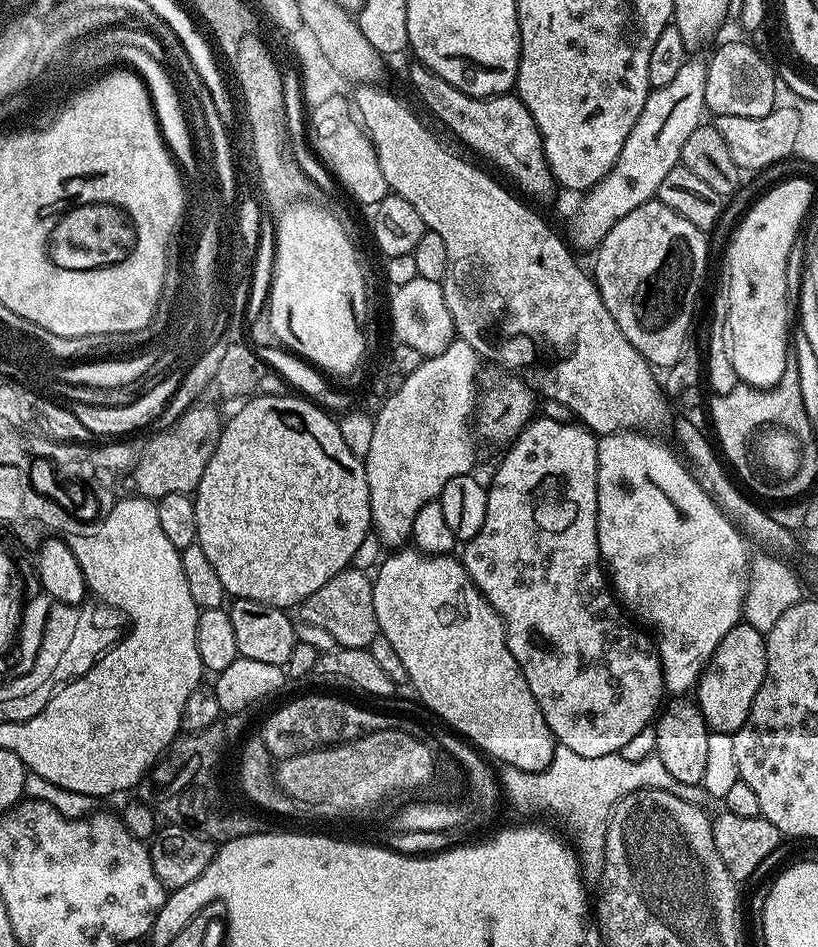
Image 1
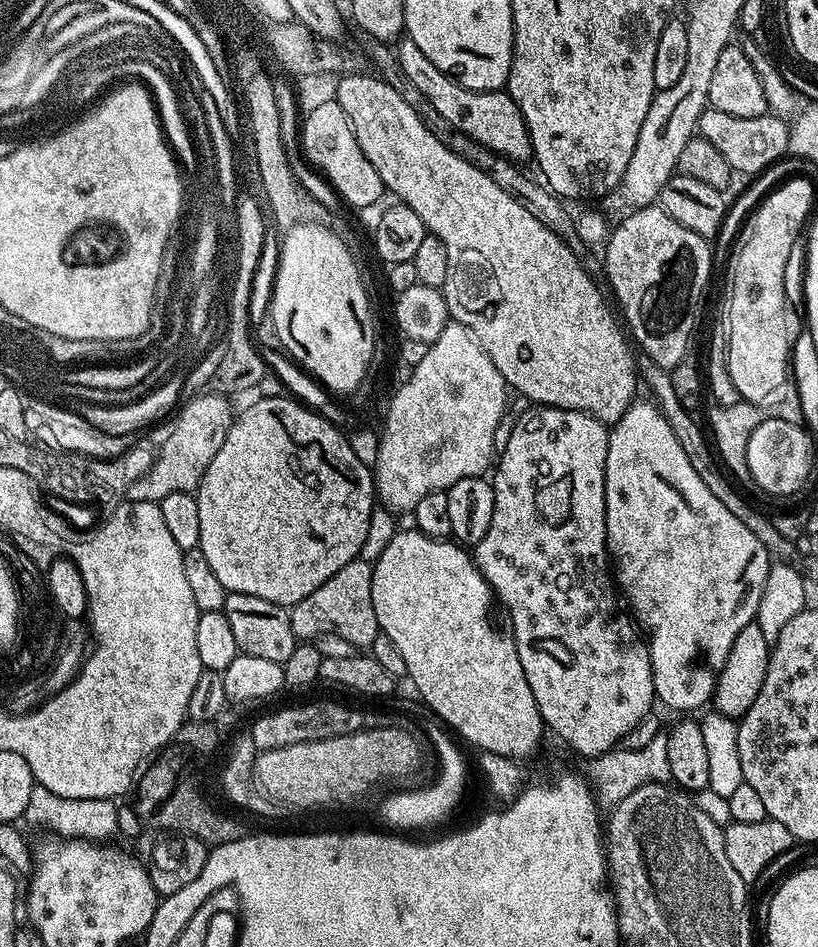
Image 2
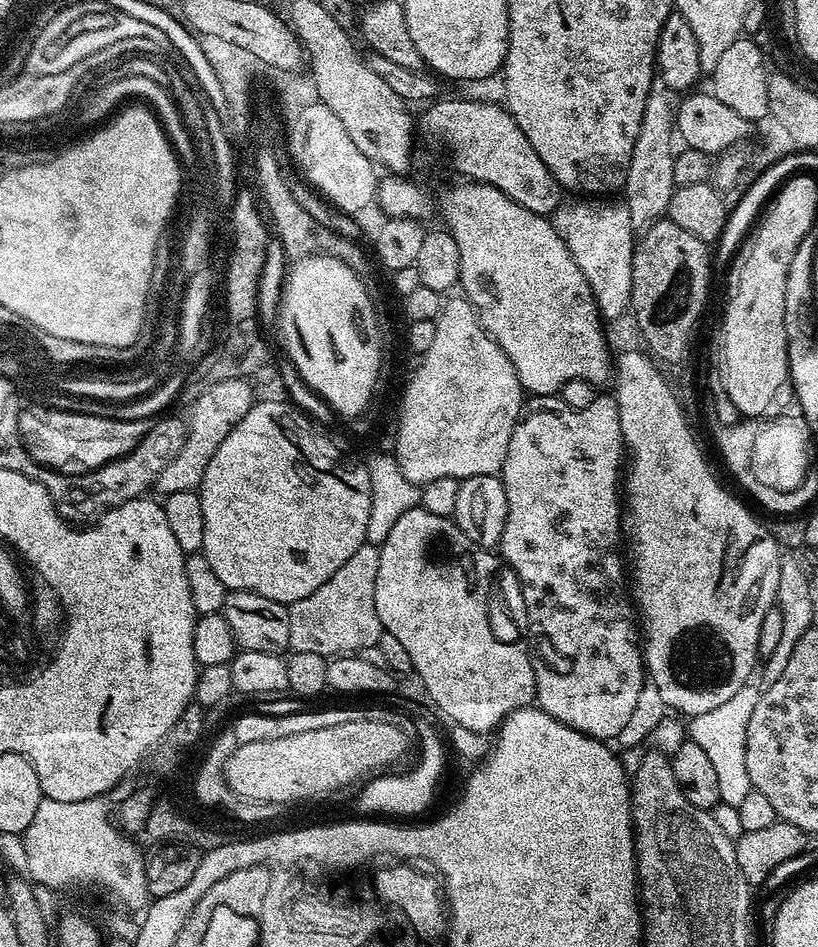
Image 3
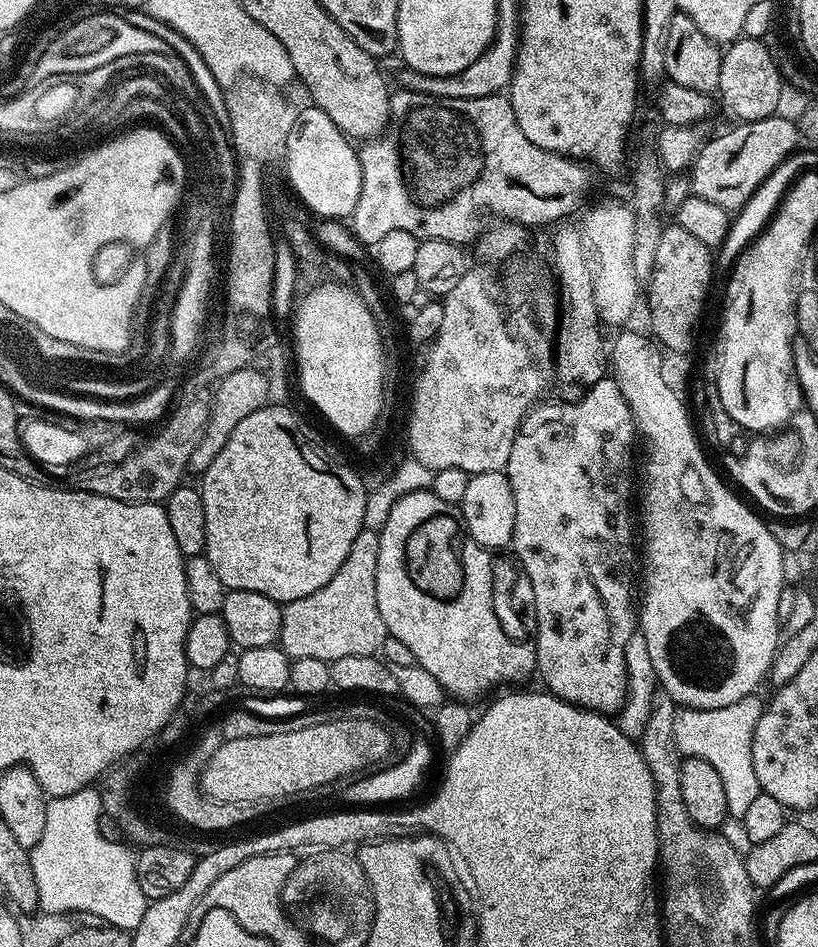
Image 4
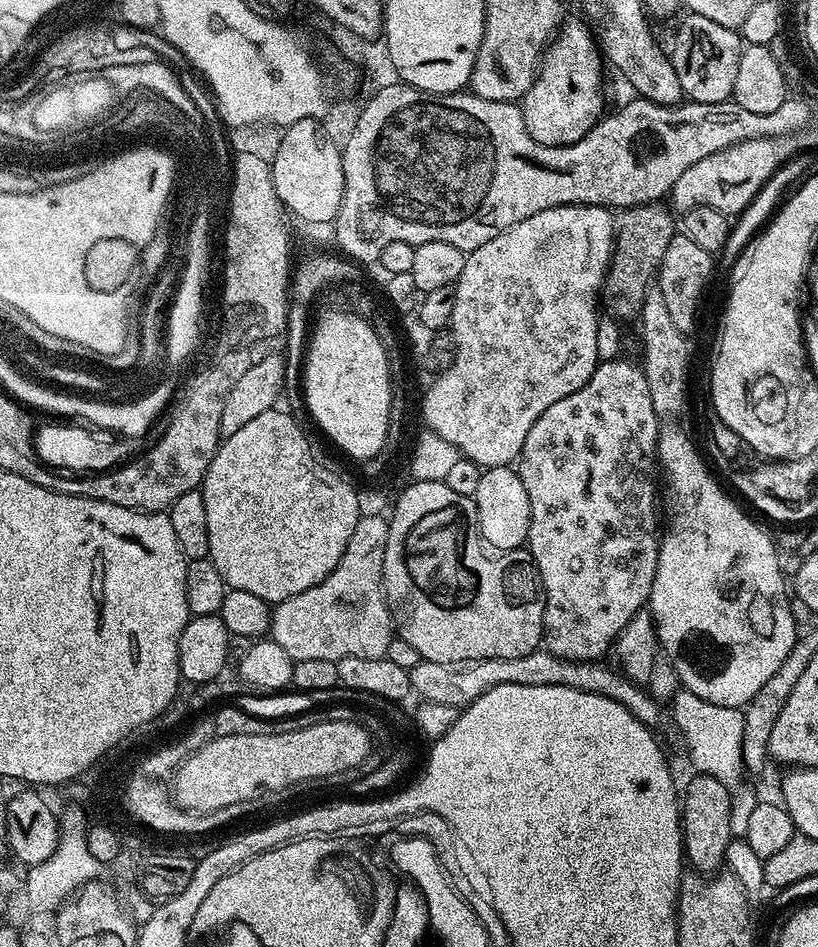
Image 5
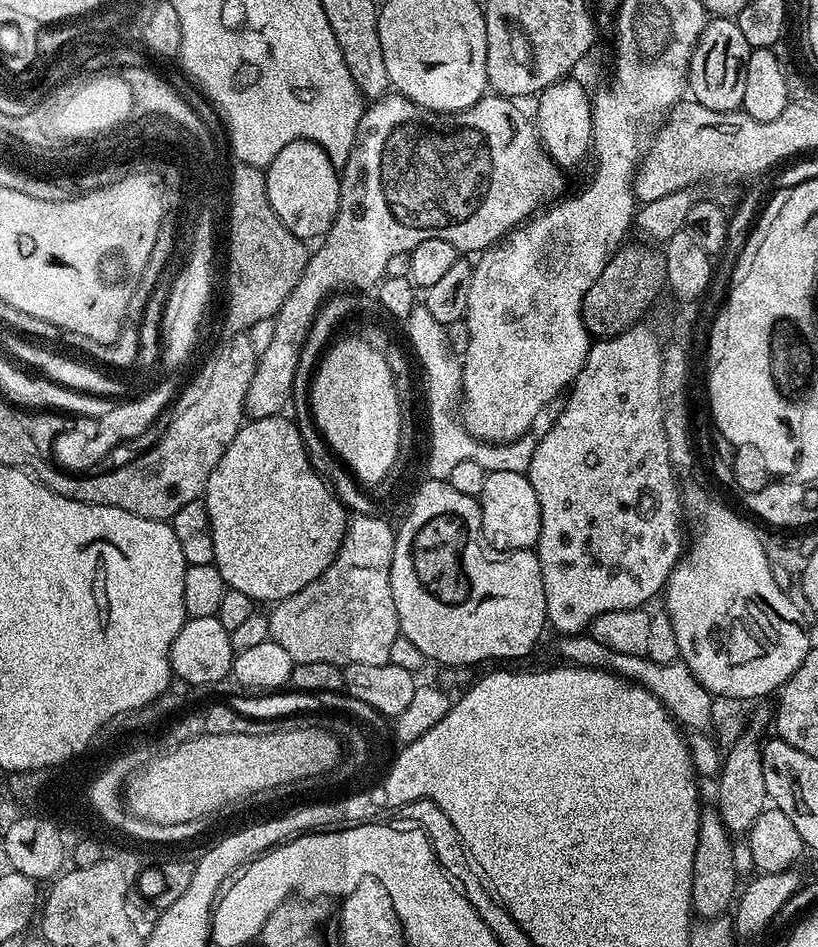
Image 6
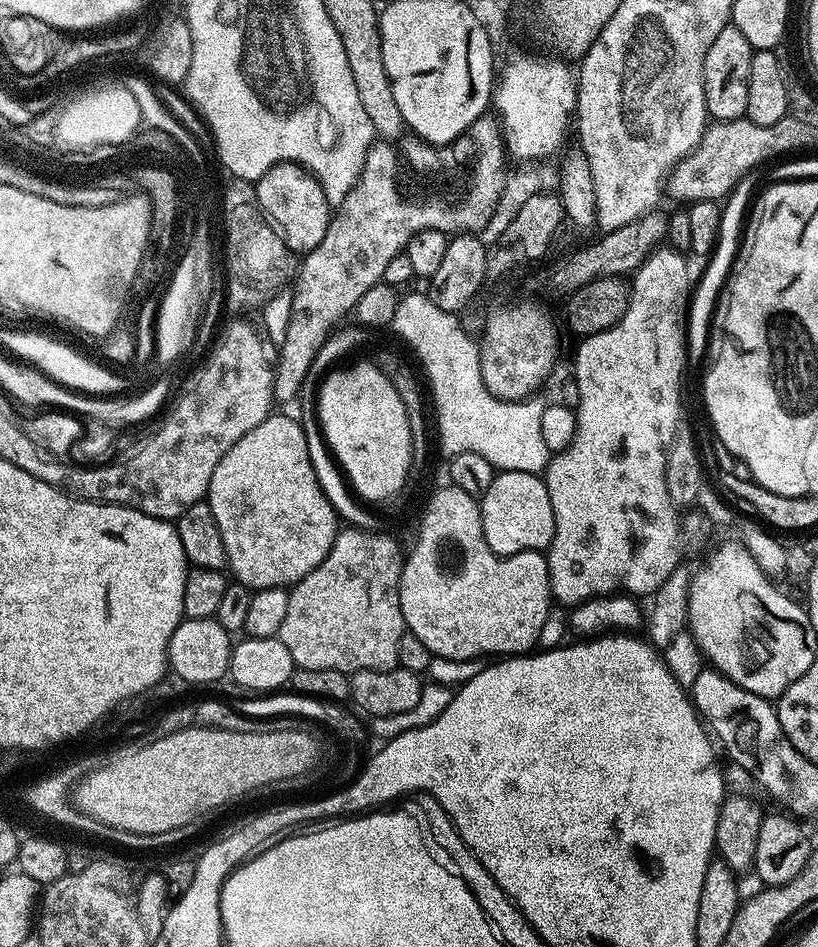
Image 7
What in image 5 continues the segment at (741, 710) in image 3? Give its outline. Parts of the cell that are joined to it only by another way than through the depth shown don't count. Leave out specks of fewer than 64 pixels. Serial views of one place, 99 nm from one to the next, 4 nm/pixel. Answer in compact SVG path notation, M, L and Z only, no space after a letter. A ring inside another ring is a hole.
M679 691L670 702L670 720L680 727L684 735L684 744L688 747L688 756L696 767L697 773L718 778L722 786L732 792L732 809L730 810L730 830L733 837L743 838L746 826L750 823L750 813L758 803L755 796L748 788L736 789L746 777L744 759L742 758L742 722L744 713L739 708L714 706L714 702L706 702L706 698L698 698L698 694Z

